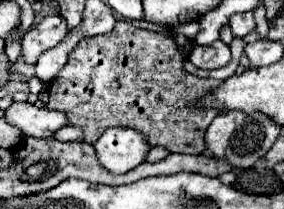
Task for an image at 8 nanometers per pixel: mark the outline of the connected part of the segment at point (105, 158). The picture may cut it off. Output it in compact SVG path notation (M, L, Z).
M107 128L93 148L97 152L97 160L101 160L101 166L111 174L129 172L137 164L145 162L149 152L145 136L133 128Z

